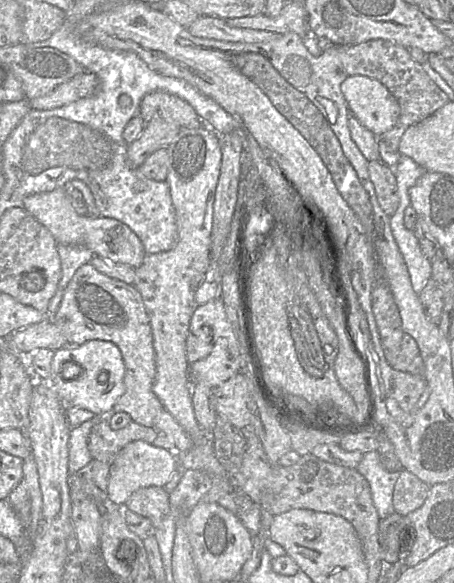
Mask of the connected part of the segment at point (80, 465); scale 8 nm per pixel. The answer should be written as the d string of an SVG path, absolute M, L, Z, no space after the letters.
M94 417L91 420L81 424L80 426L70 428L70 435L69 435L69 441L68 441L68 470L69 475L73 475L77 473L78 471L82 470L84 467L88 465L89 462L91 462L92 456L88 450L88 439L90 432L92 428L100 421L101 419L106 418L99 418Z

